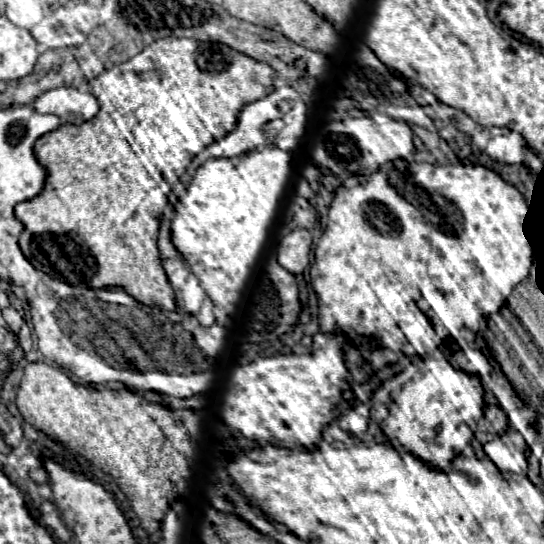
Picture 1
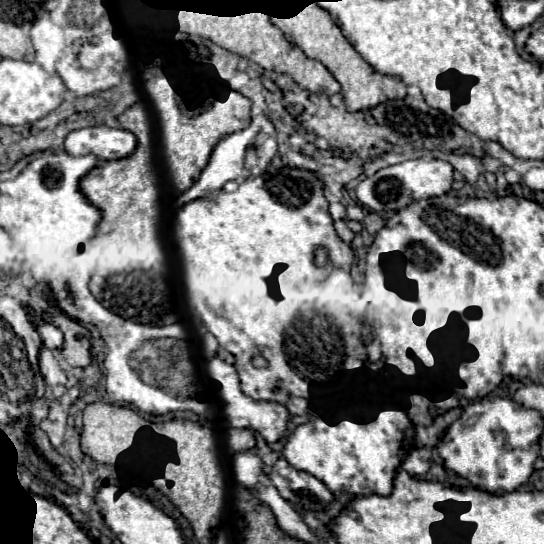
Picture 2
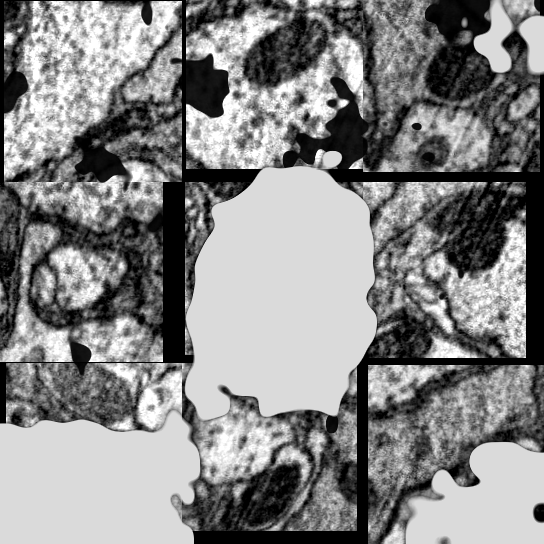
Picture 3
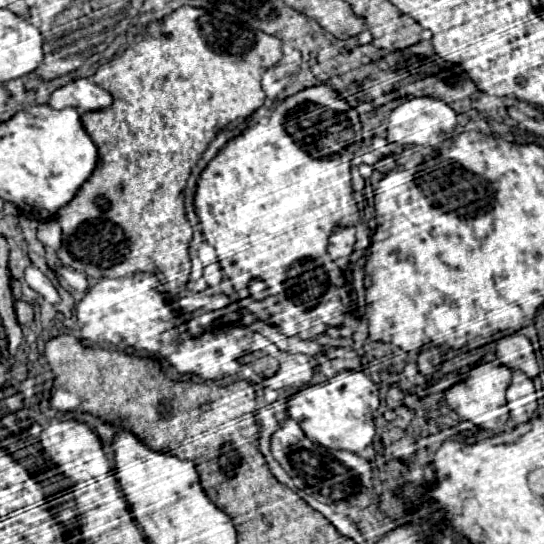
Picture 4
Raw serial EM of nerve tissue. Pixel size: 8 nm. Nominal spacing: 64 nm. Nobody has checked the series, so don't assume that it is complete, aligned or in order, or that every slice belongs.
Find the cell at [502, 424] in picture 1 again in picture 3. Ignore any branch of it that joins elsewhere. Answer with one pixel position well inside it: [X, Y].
[43, 280]

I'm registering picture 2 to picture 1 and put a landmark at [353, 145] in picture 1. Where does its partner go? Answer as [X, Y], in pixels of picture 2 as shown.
[398, 189]

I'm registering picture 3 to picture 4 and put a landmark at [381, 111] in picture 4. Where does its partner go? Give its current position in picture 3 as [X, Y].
[170, 163]

